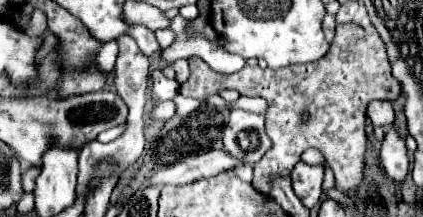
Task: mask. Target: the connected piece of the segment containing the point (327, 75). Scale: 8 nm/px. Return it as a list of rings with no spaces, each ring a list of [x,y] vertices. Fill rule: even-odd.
[[[349,22],[349,24],[337,24],[335,30],[335,38],[329,46],[329,54],[325,54],[323,58],[319,58],[319,62],[311,62],[311,64],[291,64],[279,70],[271,70],[265,68],[261,70],[259,66],[243,66],[239,72],[235,74],[219,74],[215,70],[209,68],[207,62],[203,62],[201,58],[189,58],[189,68],[191,68],[191,76],[185,84],[179,86],[179,92],[183,96],[191,96],[195,100],[201,102],[201,106],[205,104],[205,98],[211,94],[217,94],[219,90],[237,90],[243,96],[261,96],[267,100],[267,134],[273,140],[271,150],[267,150],[267,154],[255,164],[255,174],[253,174],[253,186],[263,192],[269,194],[271,190],[271,178],[275,174],[279,176],[289,176],[293,166],[301,160],[303,150],[307,148],[317,148],[329,168],[335,174],[335,182],[337,182],[337,190],[341,192],[353,192],[357,190],[357,186],[363,180],[363,156],[365,156],[365,144],[367,144],[367,136],[365,136],[365,110],[367,104],[371,100],[395,100],[401,94],[401,86],[399,82],[391,76],[391,64],[389,58],[385,54],[385,44],[379,38],[379,34],[367,34],[359,24]],[[309,114],[309,120],[303,120],[301,116]]]

